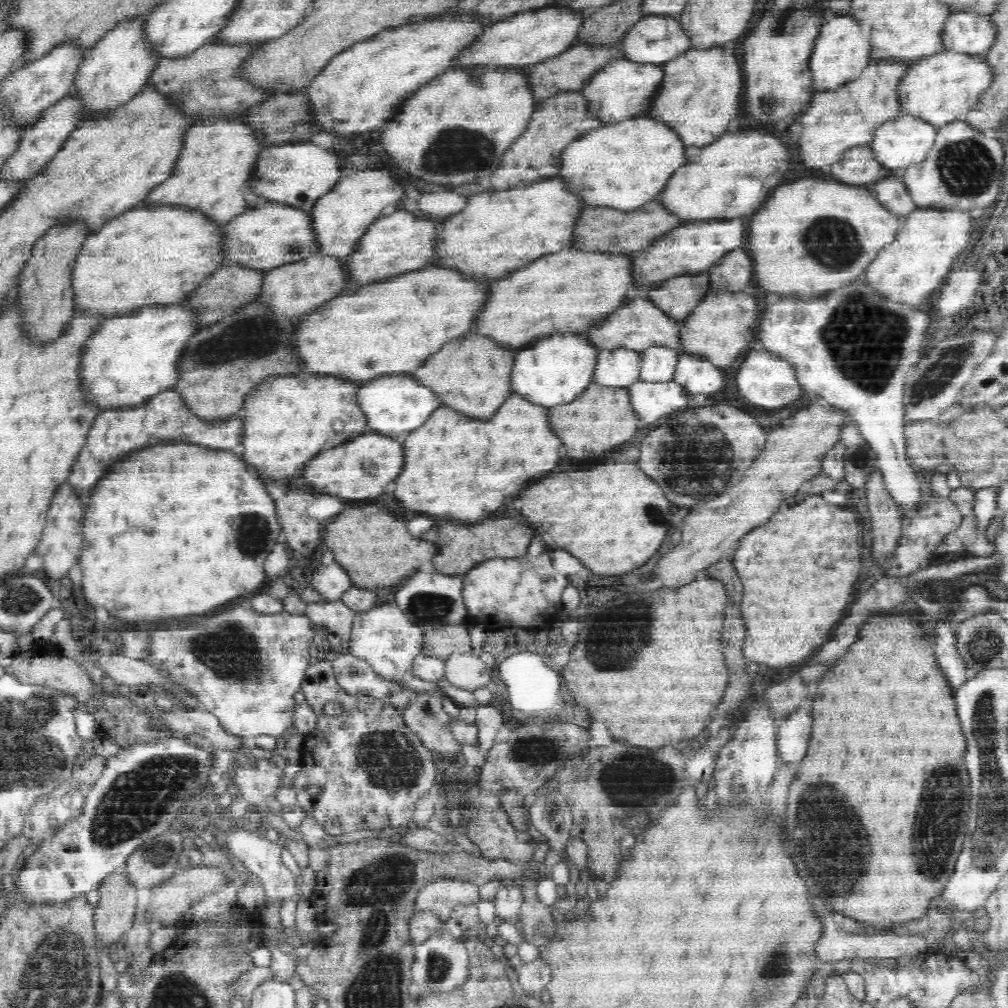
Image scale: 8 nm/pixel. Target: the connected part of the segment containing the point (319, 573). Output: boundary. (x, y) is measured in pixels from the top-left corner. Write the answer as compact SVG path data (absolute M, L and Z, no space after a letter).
M318 564L314 574L308 574L308 585L312 586L326 601L335 601L353 588L350 578L338 564Z

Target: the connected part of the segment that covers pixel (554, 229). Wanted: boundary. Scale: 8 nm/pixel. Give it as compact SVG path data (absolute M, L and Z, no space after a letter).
M558 178L554 180L541 180L524 186L512 187L504 191L492 191L494 194L472 194L466 200L466 206L462 212L448 216L446 222L437 222L434 234L436 234L436 246L431 246L430 261L427 266L434 264L438 268L450 268L458 271L458 274L490 282L492 278L498 279L506 275L514 268L522 268L539 256L558 252L562 248L570 246L570 232L574 226L574 216L580 210L578 200L570 196L566 190L562 190L562 182Z

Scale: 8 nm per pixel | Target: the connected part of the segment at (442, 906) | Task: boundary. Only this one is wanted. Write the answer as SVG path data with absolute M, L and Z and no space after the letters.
M450 877L436 878L418 893L415 908L435 910L440 918L447 920L458 906L474 904L478 899L477 885Z

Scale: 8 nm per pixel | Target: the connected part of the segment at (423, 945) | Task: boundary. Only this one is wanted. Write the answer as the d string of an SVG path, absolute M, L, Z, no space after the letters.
M448 932L432 935L415 945L413 982L423 993L449 992L461 987L469 978L471 970L470 951L464 938L456 938Z

